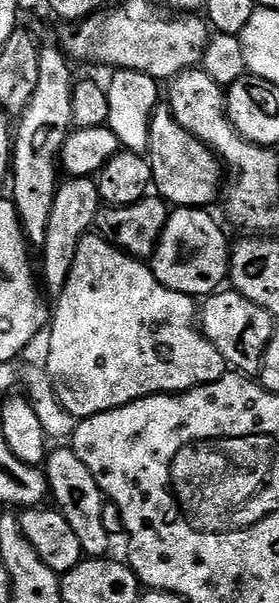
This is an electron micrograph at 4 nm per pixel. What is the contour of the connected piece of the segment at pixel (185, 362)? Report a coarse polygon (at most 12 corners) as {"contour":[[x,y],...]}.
{"contour":[[83,238],[48,320],[64,411],[227,375],[195,297]]}

